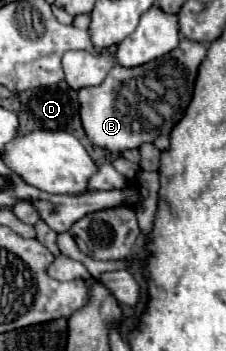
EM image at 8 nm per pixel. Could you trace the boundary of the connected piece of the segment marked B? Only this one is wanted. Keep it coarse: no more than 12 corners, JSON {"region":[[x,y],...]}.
{"region":[[207,46],[117,64],[81,88],[93,146],[121,154],[169,136]]}

